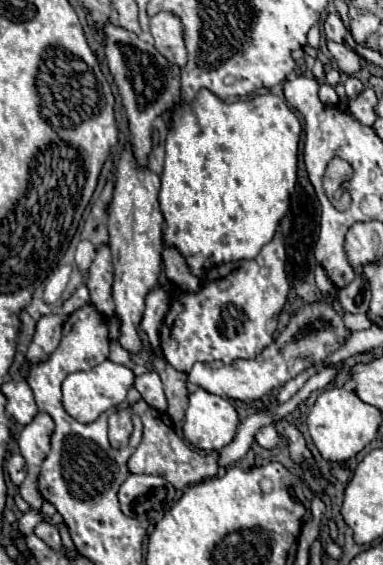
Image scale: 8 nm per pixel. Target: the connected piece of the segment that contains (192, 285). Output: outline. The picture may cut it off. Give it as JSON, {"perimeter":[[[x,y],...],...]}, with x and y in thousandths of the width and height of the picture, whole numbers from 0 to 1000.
{"perimeter":[[[428,439],[423,460],[428,460],[433,488],[439,488],[444,499],[465,503],[486,517],[517,517],[522,513],[522,506],[527,506],[522,492],[512,492],[512,488],[496,485],[496,478],[486,474],[475,453],[454,439]]]}

